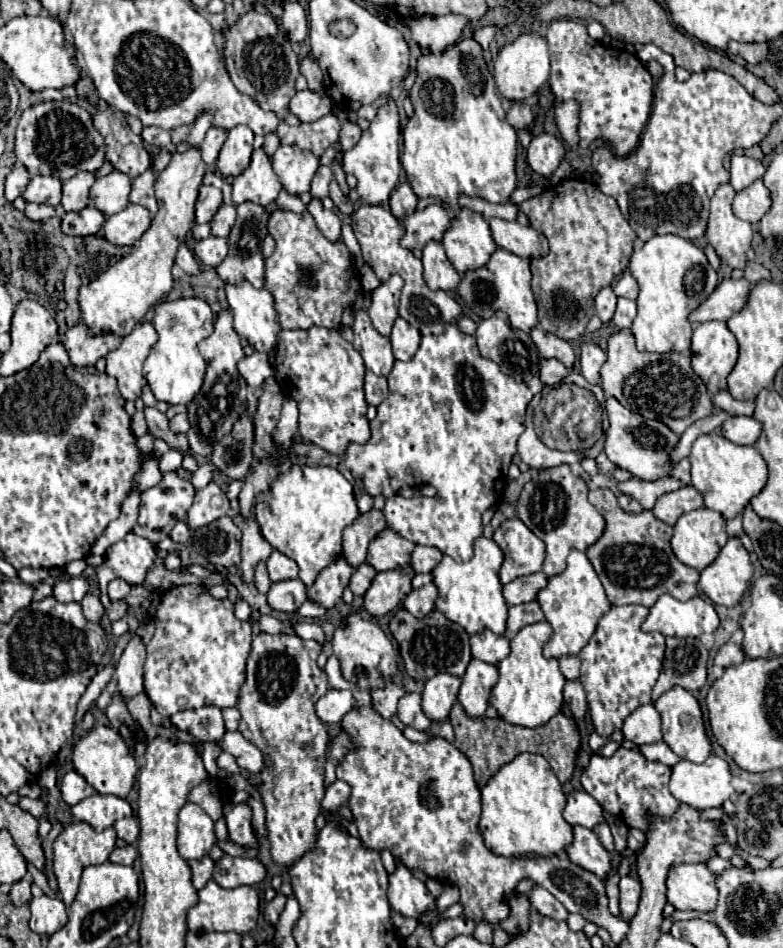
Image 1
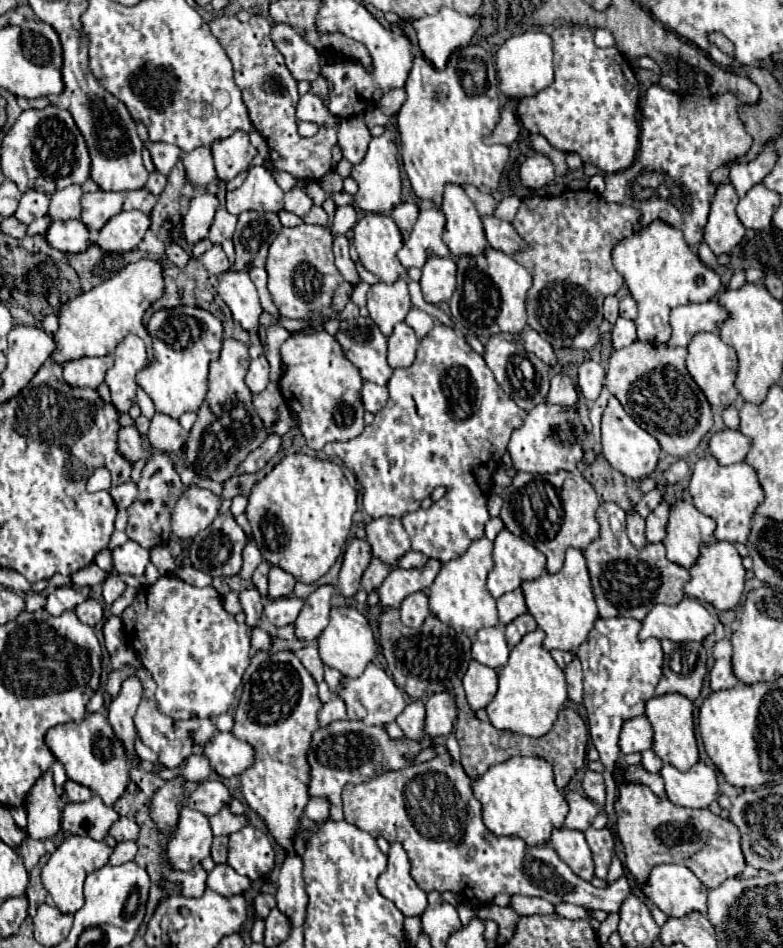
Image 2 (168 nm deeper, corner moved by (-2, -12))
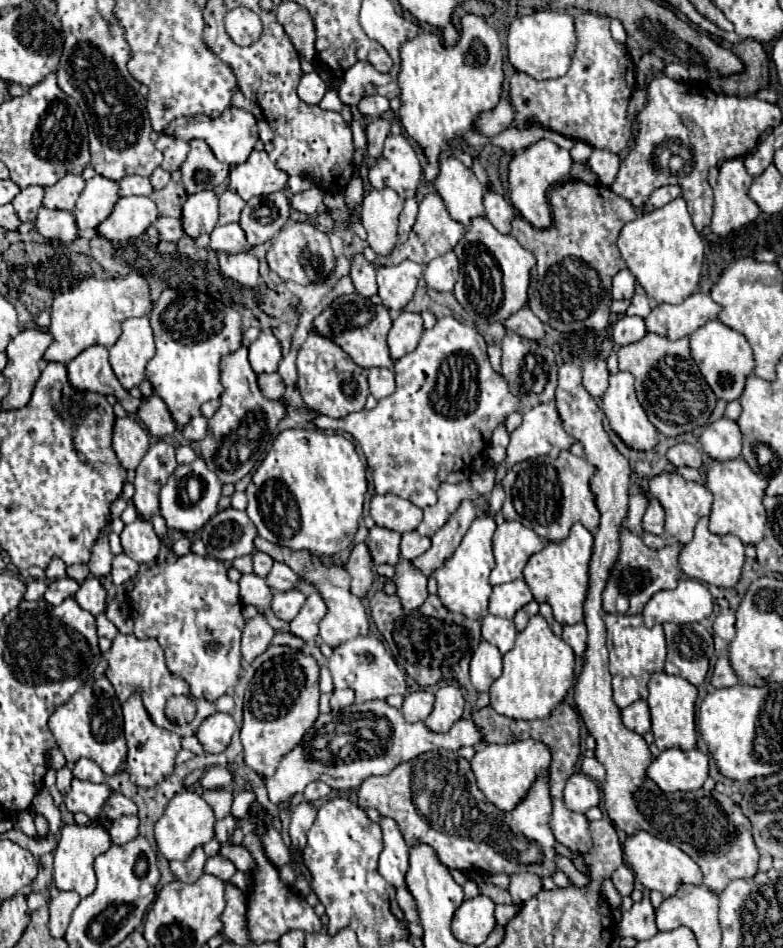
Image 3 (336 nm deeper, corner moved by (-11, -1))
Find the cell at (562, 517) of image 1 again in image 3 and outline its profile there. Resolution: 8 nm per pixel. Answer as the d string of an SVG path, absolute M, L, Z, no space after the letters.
M569 450L559 452L557 458L541 456L519 462L503 478L505 502L501 514L505 520L517 520L535 530L545 540L567 538L575 522L581 522L589 532L595 532L599 526L599 510L589 488L591 476L593 466L585 458L573 456Z

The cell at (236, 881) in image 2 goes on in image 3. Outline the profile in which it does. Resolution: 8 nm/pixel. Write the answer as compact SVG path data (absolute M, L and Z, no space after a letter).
M217 854L217 856L213 856L213 858L207 858L203 872L213 874L213 876L217 876L217 878L221 878L221 880L227 882L227 880L231 880L231 876L237 872L237 868L233 866L231 860L227 860L227 858L223 858L221 854Z

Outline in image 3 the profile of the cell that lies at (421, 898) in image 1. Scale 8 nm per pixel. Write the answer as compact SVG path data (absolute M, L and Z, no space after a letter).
M381 816L379 826L383 832L383 852L379 856L379 874L395 888L405 886L405 870L409 868L409 846L405 844L401 830L391 818Z

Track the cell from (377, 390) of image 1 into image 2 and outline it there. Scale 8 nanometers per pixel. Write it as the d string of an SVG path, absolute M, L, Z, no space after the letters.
M364 381L364 387L362 387L362 403L366 407L366 411L370 413L378 413L388 401L388 389L386 387L380 387L376 383L370 383L370 381Z

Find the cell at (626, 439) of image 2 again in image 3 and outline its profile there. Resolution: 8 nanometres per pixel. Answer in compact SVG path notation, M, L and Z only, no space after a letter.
M617 372L617 374L609 374L609 388L605 390L603 398L601 398L601 410L605 412L605 416L609 418L611 428L621 436L621 440L627 446L633 446L635 450L651 450L653 446L657 446L657 428L649 422L645 410L641 408L637 396L635 396L635 388L633 388L633 374L629 372Z

